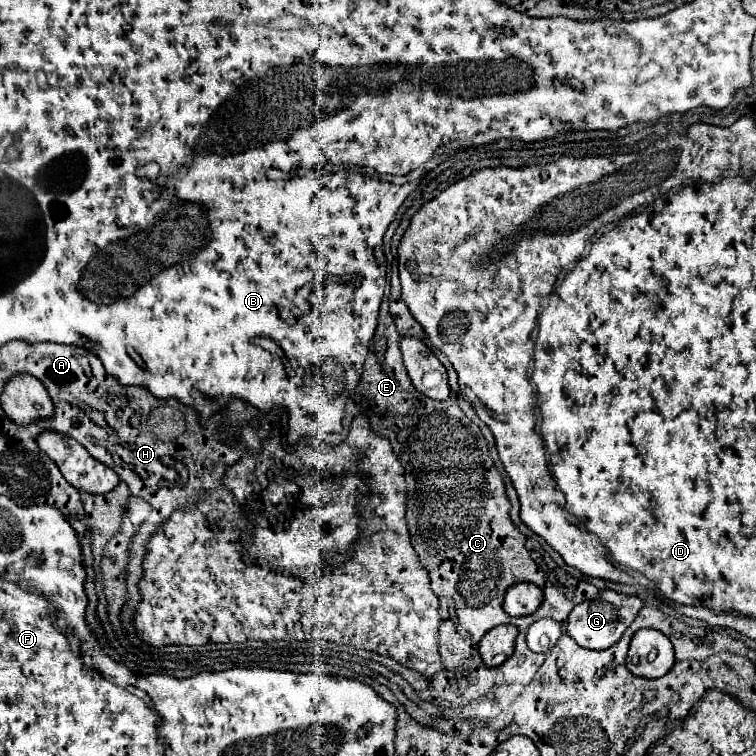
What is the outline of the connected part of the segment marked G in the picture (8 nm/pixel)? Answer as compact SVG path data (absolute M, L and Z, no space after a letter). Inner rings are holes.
M604 589L600 591L600 595L592 601L584 601L578 607L572 609L570 617L568 617L568 625L566 625L566 633L580 645L586 649L608 649L612 647L622 633L628 629L628 625L634 621L636 613L640 611L644 603L638 597L630 597L630 595L620 595L616 591Z

